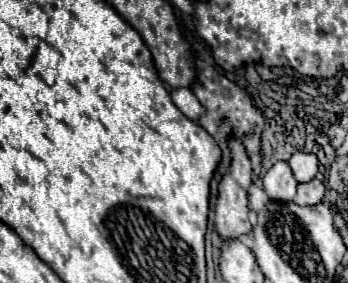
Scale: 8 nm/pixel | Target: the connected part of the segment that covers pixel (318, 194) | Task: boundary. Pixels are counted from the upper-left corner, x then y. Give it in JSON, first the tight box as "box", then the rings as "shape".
{"box":[293,179,331,205],"shape":[[[313,179],[313,181],[309,181],[309,183],[301,183],[301,185],[297,187],[297,195],[295,195],[293,201],[295,201],[297,205],[319,205],[319,203],[331,205],[331,203],[327,201],[327,197],[325,197],[325,185],[323,185],[323,181],[319,181],[319,179]]]}

